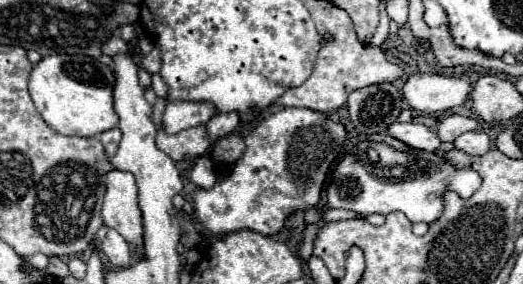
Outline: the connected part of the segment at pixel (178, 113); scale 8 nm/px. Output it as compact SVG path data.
M168 102L162 116L162 130L166 134L178 134L180 130L188 130L188 128L208 122L212 116L214 116L214 110L206 102Z

